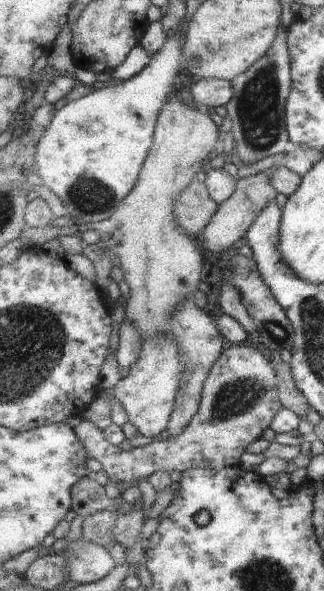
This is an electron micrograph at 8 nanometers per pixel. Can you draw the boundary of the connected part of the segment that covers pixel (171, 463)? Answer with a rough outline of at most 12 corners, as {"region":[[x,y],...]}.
{"region":[[227,345],[174,439],[123,451],[74,428],[132,495],[159,470],[239,465],[285,408],[259,347]]}

